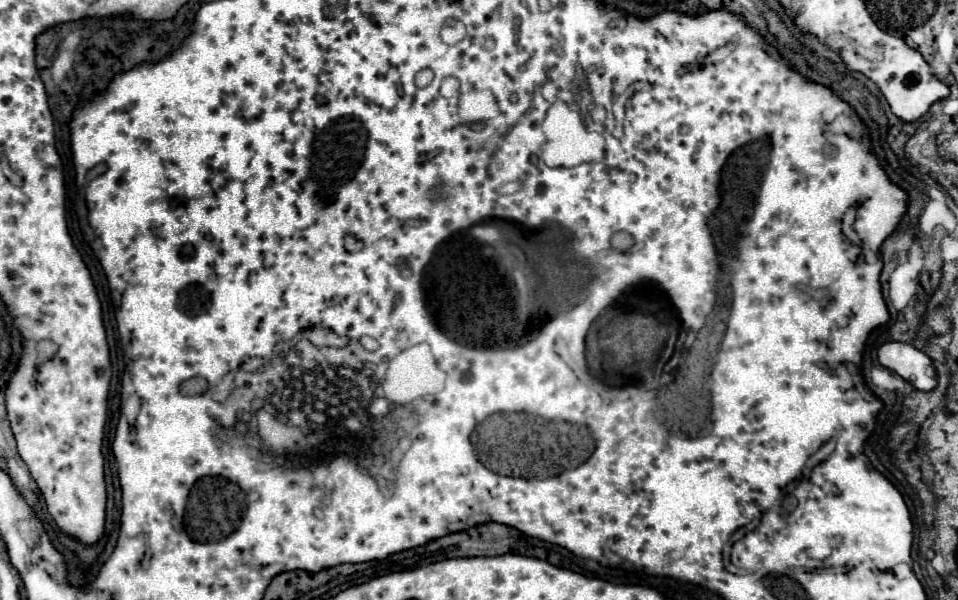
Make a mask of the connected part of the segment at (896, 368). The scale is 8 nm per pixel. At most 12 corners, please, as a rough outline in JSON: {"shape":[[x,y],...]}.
{"shape":[[904,342],[880,346],[878,360],[916,390],[938,378],[932,360]]}

